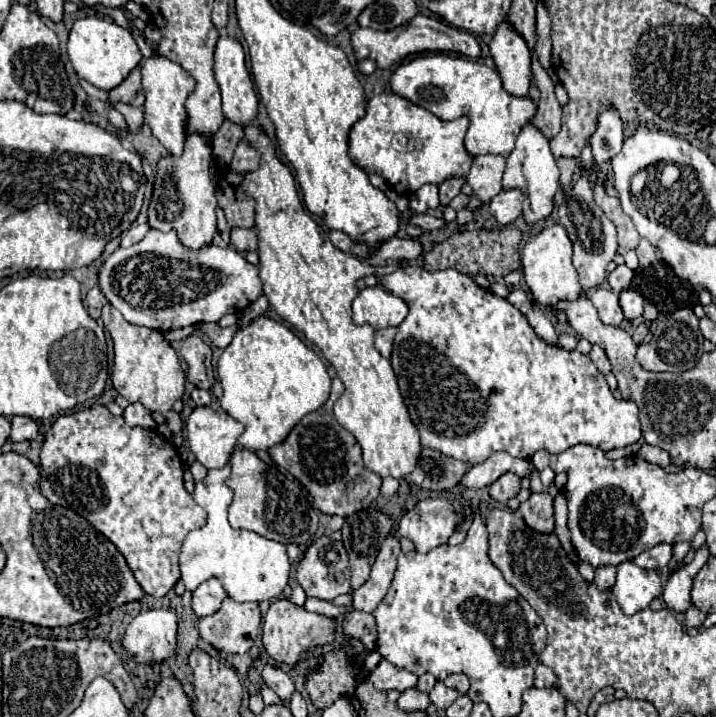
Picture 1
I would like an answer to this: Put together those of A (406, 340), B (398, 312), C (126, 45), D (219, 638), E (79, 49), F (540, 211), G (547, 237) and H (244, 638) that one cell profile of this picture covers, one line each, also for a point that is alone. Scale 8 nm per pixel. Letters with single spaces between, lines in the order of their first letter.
A
B
C E
D H
F
G

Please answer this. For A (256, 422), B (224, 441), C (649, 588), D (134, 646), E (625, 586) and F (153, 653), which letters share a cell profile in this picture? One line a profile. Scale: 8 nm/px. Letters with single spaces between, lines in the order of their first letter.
A
B
C E
D F

